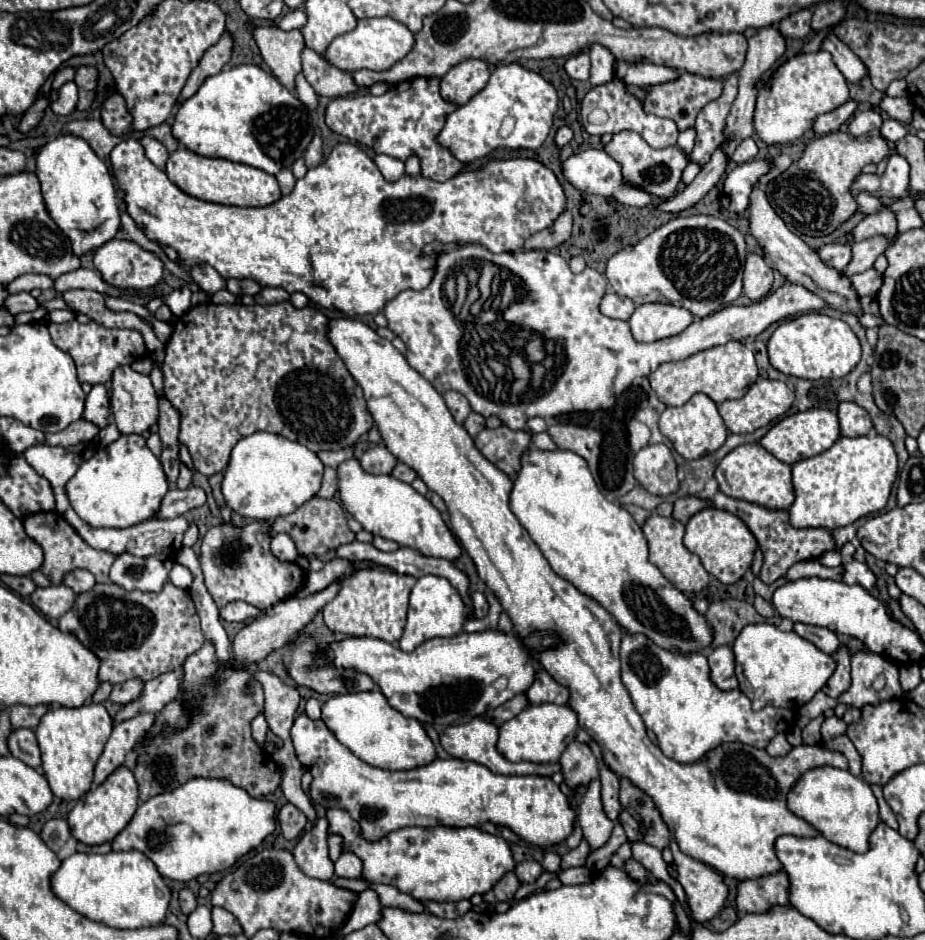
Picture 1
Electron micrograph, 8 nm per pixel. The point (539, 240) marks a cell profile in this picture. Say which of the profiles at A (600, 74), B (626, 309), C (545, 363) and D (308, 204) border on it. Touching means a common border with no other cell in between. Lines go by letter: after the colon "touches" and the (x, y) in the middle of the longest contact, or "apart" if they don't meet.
A: apart
B: apart
C: touches (539, 248)
D: touches (543, 228)

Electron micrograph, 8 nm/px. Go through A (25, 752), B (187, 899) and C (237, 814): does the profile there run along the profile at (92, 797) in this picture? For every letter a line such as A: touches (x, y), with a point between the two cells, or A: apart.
A: apart
B: apart
C: touches (127, 824)

